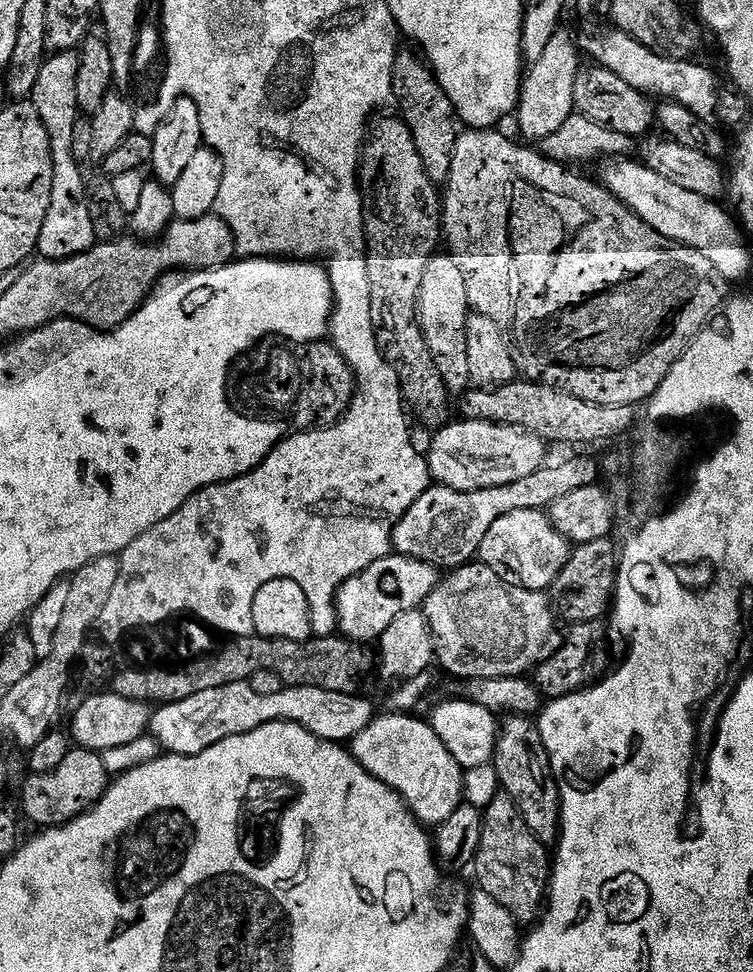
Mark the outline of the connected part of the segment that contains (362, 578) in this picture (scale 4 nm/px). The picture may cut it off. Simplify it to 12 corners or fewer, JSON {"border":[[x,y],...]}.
{"border":[[384,556],[339,588],[339,631],[379,641],[441,579],[430,563]]}

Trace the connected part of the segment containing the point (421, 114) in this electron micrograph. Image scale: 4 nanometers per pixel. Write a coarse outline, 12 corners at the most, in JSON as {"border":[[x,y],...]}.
{"border":[[397,51],[392,99],[433,182],[450,174],[458,117],[431,67]]}

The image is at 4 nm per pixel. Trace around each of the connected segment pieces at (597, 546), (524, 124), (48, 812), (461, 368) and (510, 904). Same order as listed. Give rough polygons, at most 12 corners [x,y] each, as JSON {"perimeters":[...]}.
{"perimeters":[[[611,537],[577,545],[550,589],[569,625],[603,619],[615,595]],[[557,30],[527,69],[516,120],[542,142],[576,112],[582,52]],[[73,747],[27,777],[21,810],[41,829],[89,812],[110,783],[101,753]],[[431,256],[416,317],[452,394],[472,384],[466,281]],[[508,796],[483,809],[479,891],[521,925],[546,907],[549,849]]]}

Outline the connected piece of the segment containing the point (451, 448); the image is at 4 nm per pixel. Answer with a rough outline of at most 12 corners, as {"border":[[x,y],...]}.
{"border":[[460,418],[433,435],[428,468],[459,492],[545,467],[533,432]]}

